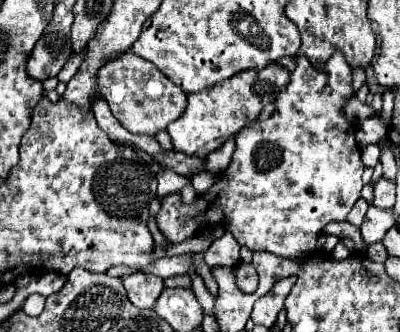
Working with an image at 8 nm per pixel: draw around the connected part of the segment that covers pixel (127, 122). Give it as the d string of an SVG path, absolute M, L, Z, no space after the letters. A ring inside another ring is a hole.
M133 52L111 60L107 66L101 66L97 86L99 96L107 100L113 116L131 134L145 134L155 138L161 130L167 130L167 126L177 120L187 106L187 94L165 74L161 74L157 66L135 56Z

